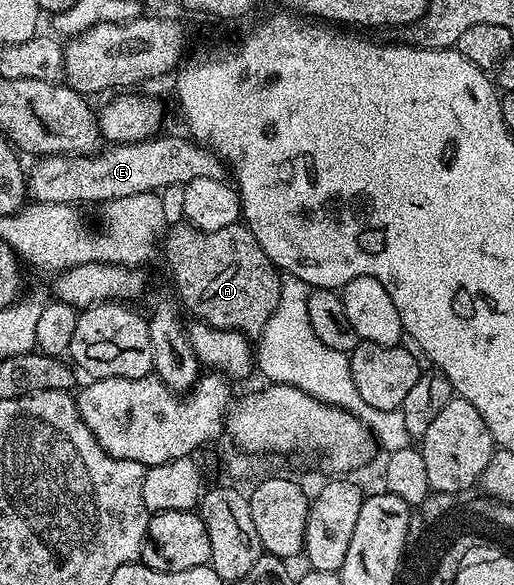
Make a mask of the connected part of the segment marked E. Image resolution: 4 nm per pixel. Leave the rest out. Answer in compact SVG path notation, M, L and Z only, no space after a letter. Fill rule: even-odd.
M156 136L146 138L143 142L125 142L108 145L102 152L93 154L48 154L40 157L35 167L30 167L27 174L27 192L37 202L66 202L80 204L79 202L99 202L106 204L113 200L121 200L121 196L137 196L160 192L167 186L186 186L188 182L198 178L209 180L224 180L229 170L222 158L214 150L192 140L190 137L163 138Z

